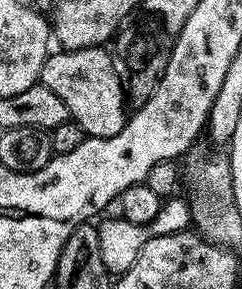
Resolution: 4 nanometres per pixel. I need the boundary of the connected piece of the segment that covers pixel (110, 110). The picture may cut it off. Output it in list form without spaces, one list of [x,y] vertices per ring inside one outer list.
[[[105,47],[85,48],[84,50],[54,50],[49,53],[42,67],[40,82],[60,97],[60,102],[68,106],[70,119],[74,120],[87,136],[112,138],[128,119],[128,97],[120,68],[114,65]]]

